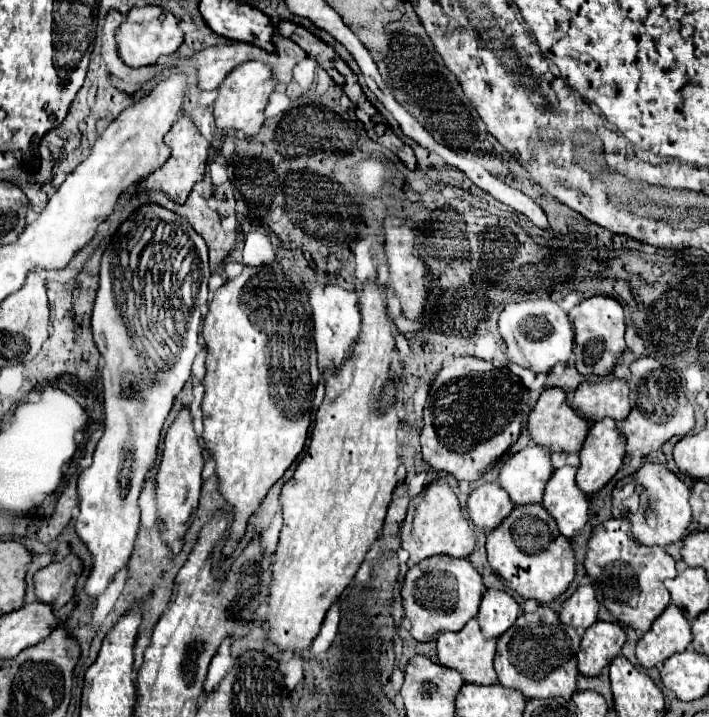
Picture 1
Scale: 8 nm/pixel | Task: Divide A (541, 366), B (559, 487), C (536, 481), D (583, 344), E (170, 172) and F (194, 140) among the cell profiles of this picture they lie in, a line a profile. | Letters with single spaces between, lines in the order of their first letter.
A
B
C
D
E F

